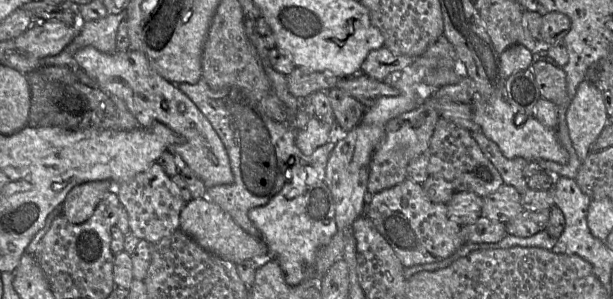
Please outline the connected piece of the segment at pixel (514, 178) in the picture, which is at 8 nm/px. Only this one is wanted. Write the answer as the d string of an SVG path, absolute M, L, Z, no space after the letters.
M482 131L472 132L472 137L479 145L486 158L500 173L504 184L515 187L523 195L529 189L524 169L529 161L522 157L506 158L499 147L488 139Z

